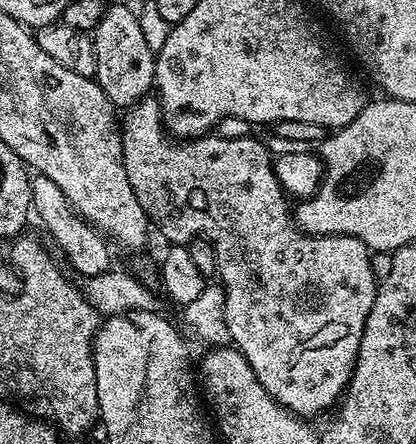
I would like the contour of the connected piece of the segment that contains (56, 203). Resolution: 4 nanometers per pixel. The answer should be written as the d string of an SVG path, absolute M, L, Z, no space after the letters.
M36 173L31 176L31 181L32 211L35 218L37 215L41 225L48 230L48 235L52 238L53 243L51 246L57 252L60 250L64 254L63 262L69 268L72 266L80 274L80 277L101 275L103 271L109 270L107 247L109 244L106 242L105 236L69 207L62 189L58 189L58 185L54 185L54 181L50 181L50 177Z

